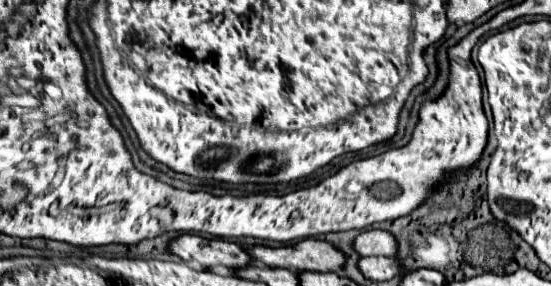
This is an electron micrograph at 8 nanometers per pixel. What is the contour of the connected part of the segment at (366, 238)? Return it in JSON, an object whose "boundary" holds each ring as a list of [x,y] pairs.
{"boundary":[[[365,230],[355,238],[355,250],[361,256],[395,256],[397,240],[385,230]]]}

